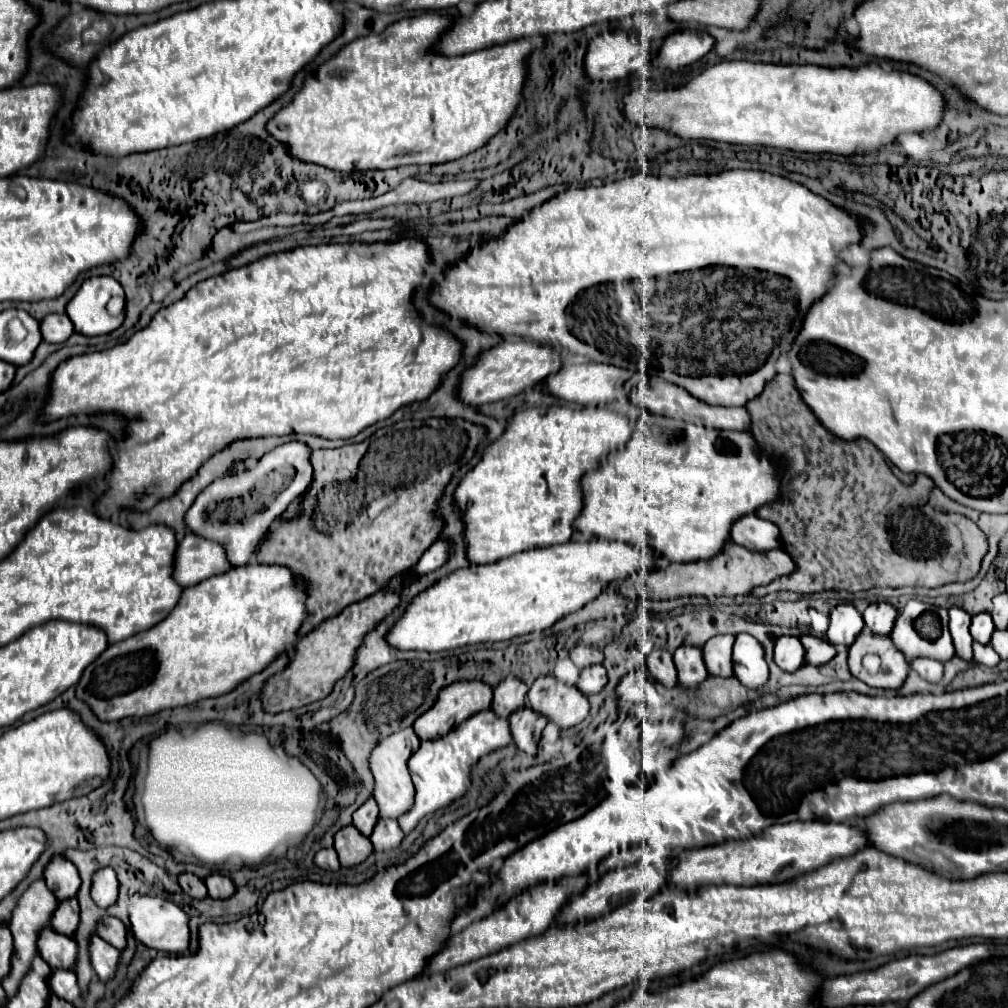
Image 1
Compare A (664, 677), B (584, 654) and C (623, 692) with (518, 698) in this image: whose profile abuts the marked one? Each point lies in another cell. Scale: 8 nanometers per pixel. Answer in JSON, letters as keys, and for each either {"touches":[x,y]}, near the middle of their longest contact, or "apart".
{"A":"apart","B":"apart","C":"apart"}

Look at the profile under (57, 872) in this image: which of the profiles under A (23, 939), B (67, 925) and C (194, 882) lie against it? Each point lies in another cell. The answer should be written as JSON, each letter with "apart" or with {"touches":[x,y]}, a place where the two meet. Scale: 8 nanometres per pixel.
{"A":{"touches":[50,890]},"B":{"touches":[68,899]},"C":"apart"}

